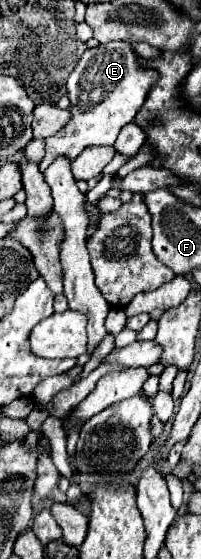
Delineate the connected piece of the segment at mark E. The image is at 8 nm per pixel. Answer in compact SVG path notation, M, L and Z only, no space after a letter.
M108 42L88 48L66 84L70 120L58 134L46 138L46 154L40 162L40 172L44 172L58 156L66 156L74 162L84 148L114 146L118 132L132 122L142 108L154 80L158 80L156 72L138 68L138 54L130 48L130 42Z

